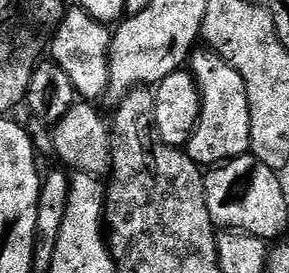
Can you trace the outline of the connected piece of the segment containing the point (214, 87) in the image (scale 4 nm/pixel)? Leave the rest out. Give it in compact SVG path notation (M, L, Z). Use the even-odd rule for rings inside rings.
M197 49L187 60L197 88L201 94L201 112L188 143L183 150L198 168L212 169L219 163L250 154L251 113L247 101L247 85L243 77L223 57L208 49Z

